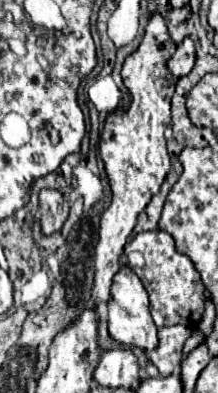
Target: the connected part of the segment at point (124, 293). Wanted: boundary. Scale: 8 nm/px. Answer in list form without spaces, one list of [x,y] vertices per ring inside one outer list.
[[[122,267],[114,279],[112,279],[112,289],[110,295],[114,299],[114,303],[118,307],[108,307],[108,331],[110,337],[116,343],[124,343],[124,345],[132,345],[138,347],[142,351],[152,351],[158,345],[158,329],[152,321],[150,309],[148,309],[148,293],[142,285],[142,281],[138,279],[138,275],[130,269],[130,267]]]

